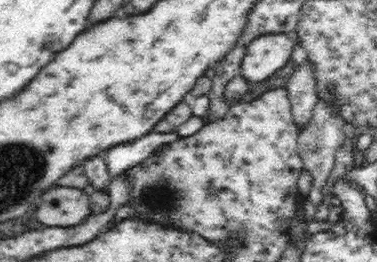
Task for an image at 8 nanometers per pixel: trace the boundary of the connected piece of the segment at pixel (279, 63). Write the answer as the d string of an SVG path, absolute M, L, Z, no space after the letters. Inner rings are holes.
M265 34L256 37L247 48L241 65L241 75L250 83L259 83L287 65L294 41L288 34Z

